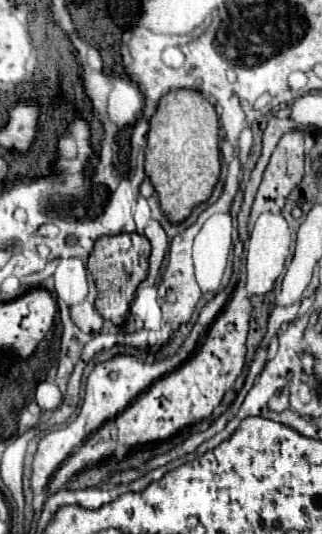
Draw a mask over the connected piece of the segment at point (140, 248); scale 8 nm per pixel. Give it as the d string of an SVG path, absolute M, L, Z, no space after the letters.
M137 233L101 236L95 242L95 248L87 260L87 270L93 276L97 288L95 308L105 320L111 320L113 324L123 324L135 290L148 274L150 251L149 240Z

